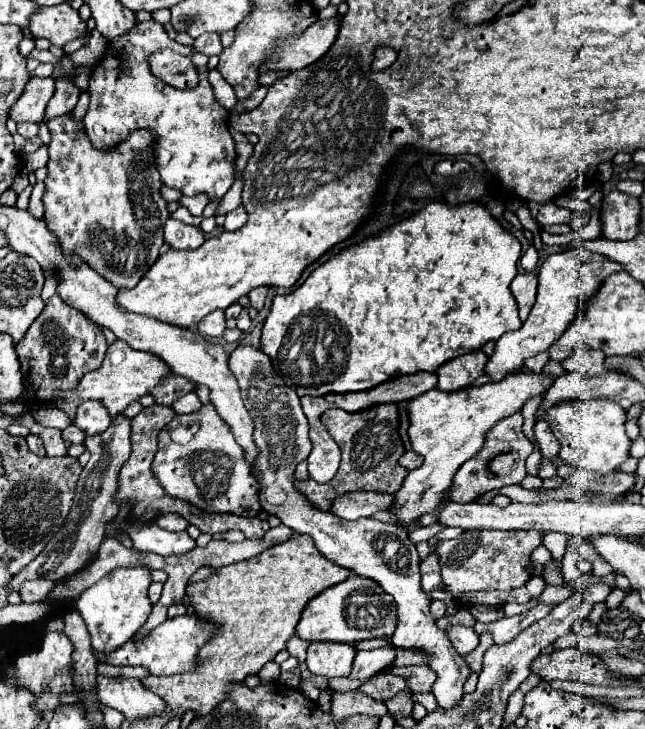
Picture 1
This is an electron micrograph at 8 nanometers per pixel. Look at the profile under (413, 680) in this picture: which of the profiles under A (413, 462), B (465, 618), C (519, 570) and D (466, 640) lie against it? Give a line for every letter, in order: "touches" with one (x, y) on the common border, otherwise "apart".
A: apart
B: apart
C: apart
D: apart

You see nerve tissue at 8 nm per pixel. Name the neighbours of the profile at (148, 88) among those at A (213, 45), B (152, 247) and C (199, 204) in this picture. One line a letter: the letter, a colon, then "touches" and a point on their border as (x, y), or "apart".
A: touches (199, 52)
B: touches (125, 141)
C: touches (198, 194)

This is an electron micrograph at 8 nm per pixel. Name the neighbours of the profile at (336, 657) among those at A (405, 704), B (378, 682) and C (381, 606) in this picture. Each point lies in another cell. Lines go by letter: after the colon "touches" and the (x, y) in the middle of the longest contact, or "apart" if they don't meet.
A: apart
B: apart
C: touches (330, 642)

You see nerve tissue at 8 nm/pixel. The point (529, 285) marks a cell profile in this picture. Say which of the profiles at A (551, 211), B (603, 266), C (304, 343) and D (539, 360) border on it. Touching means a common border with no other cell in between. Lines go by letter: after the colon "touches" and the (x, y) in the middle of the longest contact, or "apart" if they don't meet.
A: apart
B: touches (535, 297)
C: touches (514, 297)
D: apart

